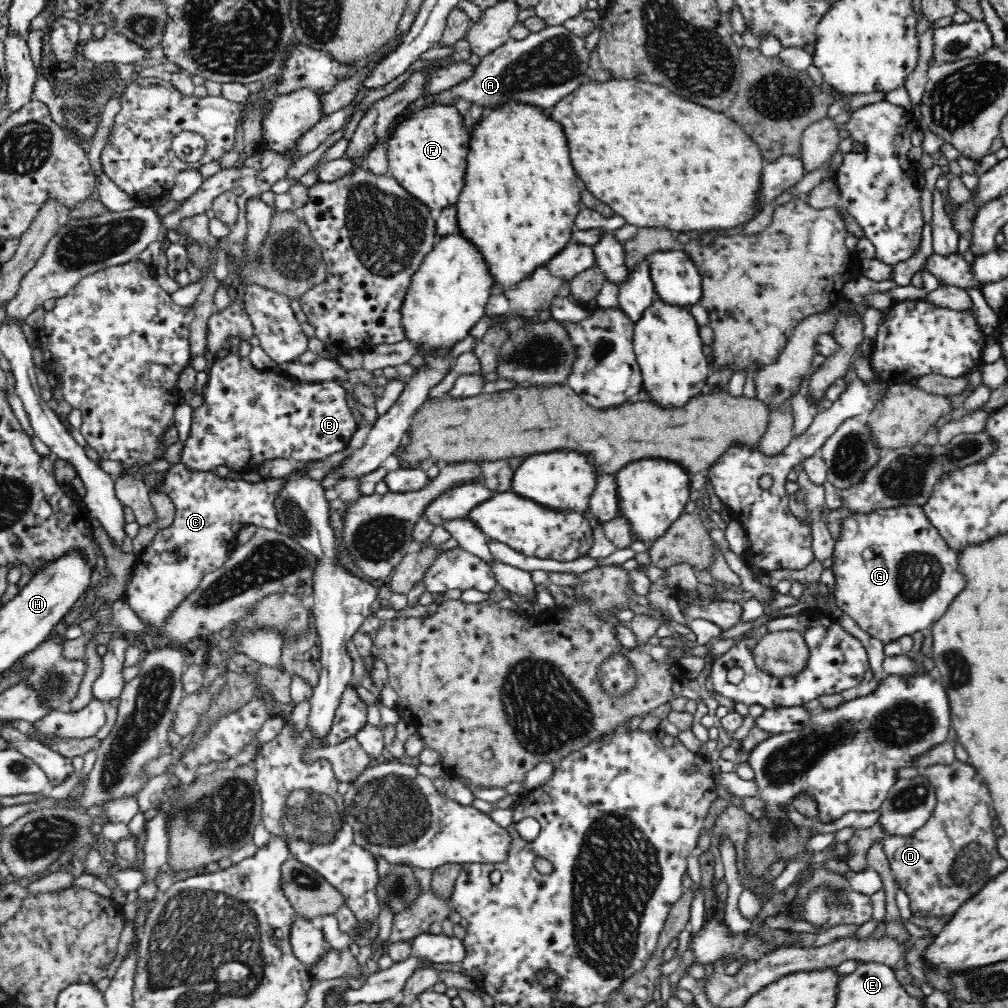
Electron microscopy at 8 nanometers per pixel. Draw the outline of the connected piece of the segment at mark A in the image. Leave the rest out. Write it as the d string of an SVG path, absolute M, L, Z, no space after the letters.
M546 26L540 32L530 33L523 39L510 39L504 46L496 48L492 54L481 58L480 63L473 68L473 73L448 90L439 91L438 94L429 96L426 108L434 106L456 106L460 100L472 106L480 106L485 112L496 110L498 106L506 105L508 102L518 102L520 105L531 106L541 110L542 114L548 116L552 107L562 100L567 94L576 90L584 83L586 73L590 66L590 49L586 47L586 41L580 36L572 34L564 26Z

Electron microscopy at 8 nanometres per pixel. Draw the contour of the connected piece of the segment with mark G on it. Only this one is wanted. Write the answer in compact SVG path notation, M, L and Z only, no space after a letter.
M904 505L879 508L866 514L852 513L842 522L832 557L835 586L826 596L826 602L838 606L860 629L879 639L882 644L932 626L949 610L954 598L968 586L958 552L952 550L939 530L931 525L921 506Z

